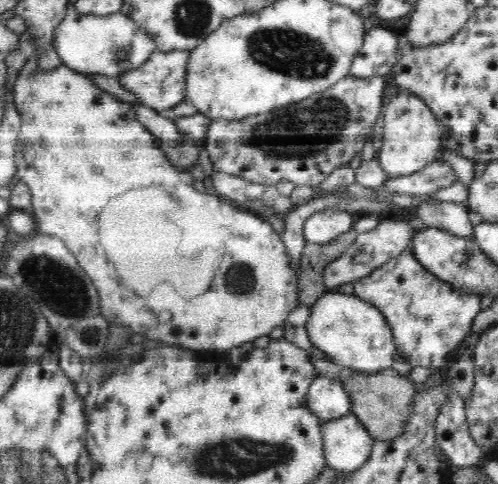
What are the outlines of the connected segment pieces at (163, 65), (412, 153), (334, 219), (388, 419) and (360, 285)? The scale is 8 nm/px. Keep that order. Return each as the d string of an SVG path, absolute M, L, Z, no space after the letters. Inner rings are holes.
M154 51L140 68L124 72L118 76L118 82L124 89L132 91L140 102L158 112L170 114L174 106L186 100L186 68L190 60L190 51L160 52Z
M398 90L386 101L383 130L382 147L375 158L390 179L422 170L428 162L435 160L442 147L444 130L438 118L419 96L408 90Z
M324 210L315 213L304 224L304 237L314 245L328 245L353 229L356 217L346 212Z
M312 345L312 353L310 355L313 365L315 366L315 373L318 377L326 376L334 380L339 380L347 391L351 400L351 413L358 417L358 420L364 425L364 428L370 433L375 440L392 440L397 436L402 436L405 431L405 424L413 413L413 398L417 393L414 383L406 376L400 376L393 368L388 368L376 374L362 374L350 370L350 368L341 367L339 364L330 362L326 357L326 353L318 349L314 349Z
M410 250L352 284L355 296L379 308L391 328L398 356L408 360L412 367L424 366L434 373L446 371L457 351L473 339L470 324L481 310L481 297L458 292L439 281L422 267Z

